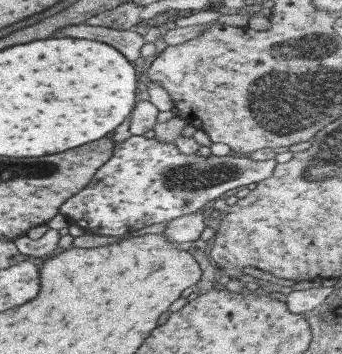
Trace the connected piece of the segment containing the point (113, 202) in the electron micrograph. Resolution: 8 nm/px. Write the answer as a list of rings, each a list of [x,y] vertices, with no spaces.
[[[129,136],[122,142],[114,142],[112,155],[108,161],[97,169],[75,196],[63,202],[58,212],[64,216],[68,225],[82,227],[87,233],[97,236],[121,236],[124,233],[139,230],[144,227],[169,222],[177,217],[191,214],[211,200],[217,200],[226,191],[251,183],[259,184],[273,174],[276,167],[274,159],[268,161],[252,161],[247,155],[224,157],[201,157],[197,153],[184,155],[177,151],[174,143],[157,141],[155,137],[148,139],[144,136]]]

